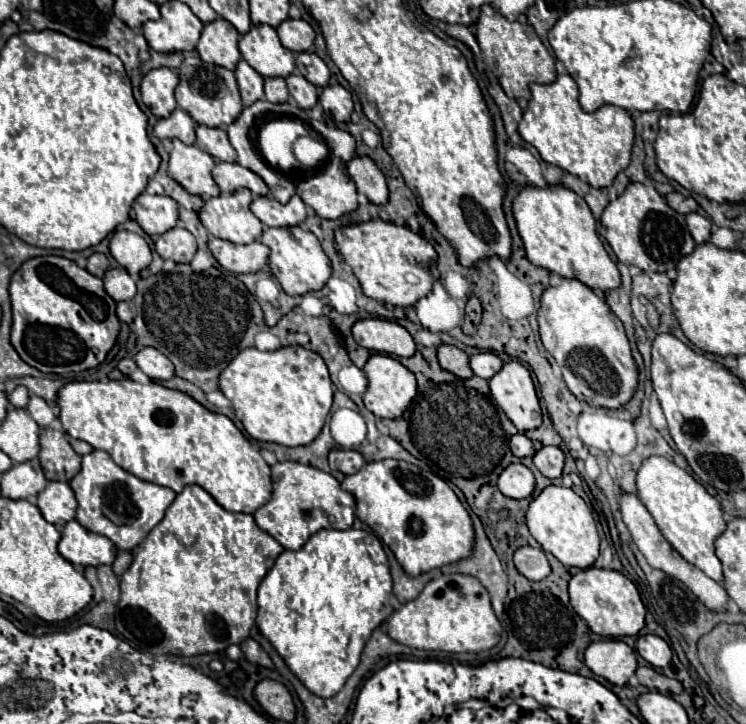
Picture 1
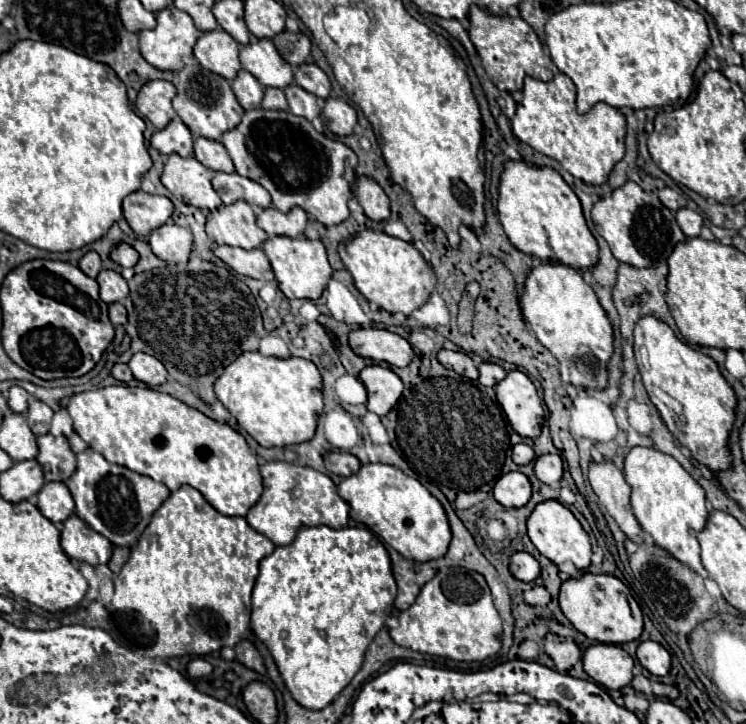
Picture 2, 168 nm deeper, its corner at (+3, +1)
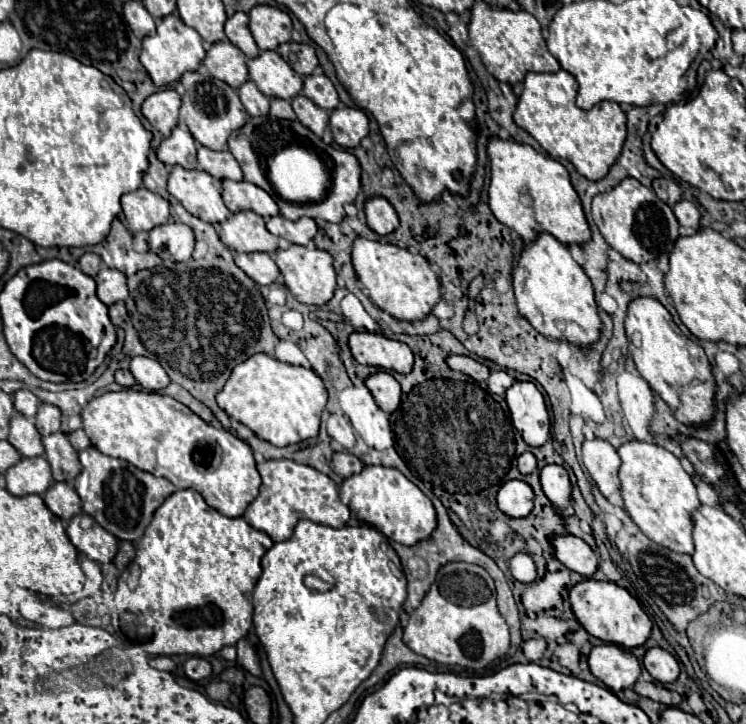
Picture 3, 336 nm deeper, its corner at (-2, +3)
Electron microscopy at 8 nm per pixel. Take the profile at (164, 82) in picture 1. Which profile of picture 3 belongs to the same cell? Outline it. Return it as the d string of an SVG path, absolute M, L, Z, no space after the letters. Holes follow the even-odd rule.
M162 89L144 101L142 115L162 133L162 137L168 137L178 123L178 109L180 95L174 89Z

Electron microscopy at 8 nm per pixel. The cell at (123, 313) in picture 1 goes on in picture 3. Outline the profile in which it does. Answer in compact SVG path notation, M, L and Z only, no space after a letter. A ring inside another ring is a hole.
M122 301L110 305L110 319L112 319L112 323L114 323L116 327L120 327L120 325L128 319L128 313L126 313L126 307L124 307Z

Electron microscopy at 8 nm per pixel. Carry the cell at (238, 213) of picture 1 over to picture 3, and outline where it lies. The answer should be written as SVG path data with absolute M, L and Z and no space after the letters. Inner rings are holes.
M240 211L220 223L220 241L238 253L274 253L278 249L278 237L272 235L264 219L252 211Z

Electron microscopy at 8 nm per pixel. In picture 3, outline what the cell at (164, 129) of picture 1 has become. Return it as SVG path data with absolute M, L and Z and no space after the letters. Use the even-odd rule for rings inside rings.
M182 121L172 129L172 135L160 143L156 155L164 165L180 165L184 169L198 169L196 141L192 141L192 135L188 133L188 127Z

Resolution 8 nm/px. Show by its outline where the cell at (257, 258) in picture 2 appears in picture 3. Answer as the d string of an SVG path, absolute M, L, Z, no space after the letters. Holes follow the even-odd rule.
M234 253L236 265L258 285L276 283L280 269L268 253Z

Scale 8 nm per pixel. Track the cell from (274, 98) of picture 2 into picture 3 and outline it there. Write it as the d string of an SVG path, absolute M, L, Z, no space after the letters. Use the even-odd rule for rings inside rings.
M270 101L270 115L276 117L276 119L296 121L296 115L294 115L290 101Z

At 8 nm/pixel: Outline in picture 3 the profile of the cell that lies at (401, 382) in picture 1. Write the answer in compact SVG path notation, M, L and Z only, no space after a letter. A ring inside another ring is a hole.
M380 371L380 373L374 373L366 379L366 387L370 389L370 393L374 395L376 403L380 405L380 409L384 409L386 413L394 413L400 405L400 385L398 381L386 373L386 371Z

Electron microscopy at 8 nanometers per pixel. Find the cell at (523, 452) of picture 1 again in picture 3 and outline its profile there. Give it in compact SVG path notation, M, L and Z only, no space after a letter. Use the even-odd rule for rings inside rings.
M528 451L528 453L522 453L520 457L518 457L518 471L522 473L522 475L530 475L530 473L534 473L536 471L536 457Z

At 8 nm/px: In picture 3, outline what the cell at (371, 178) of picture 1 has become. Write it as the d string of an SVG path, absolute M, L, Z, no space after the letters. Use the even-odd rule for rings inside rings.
M372 197L366 201L366 223L378 235L388 235L398 229L398 215L384 197Z

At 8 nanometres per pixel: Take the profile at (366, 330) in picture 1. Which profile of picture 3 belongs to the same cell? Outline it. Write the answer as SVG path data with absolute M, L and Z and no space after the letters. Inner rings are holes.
M362 331L362 333L352 333L348 345L350 345L352 357L360 365L380 367L390 373L410 373L412 371L414 355L408 349L408 345L400 341Z

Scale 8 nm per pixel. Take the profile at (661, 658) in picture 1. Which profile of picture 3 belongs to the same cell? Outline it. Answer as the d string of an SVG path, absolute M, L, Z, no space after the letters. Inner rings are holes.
M654 647L646 653L644 667L660 683L674 683L680 673L678 661L668 651L664 651L660 647Z

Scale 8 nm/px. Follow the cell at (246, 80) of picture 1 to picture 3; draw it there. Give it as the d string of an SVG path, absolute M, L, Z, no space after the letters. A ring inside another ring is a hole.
M246 81L240 89L238 89L240 101L244 105L244 109L248 111L250 117L258 117L258 115L268 115L270 109L270 101L268 97L264 97L256 85L252 85L252 81Z

